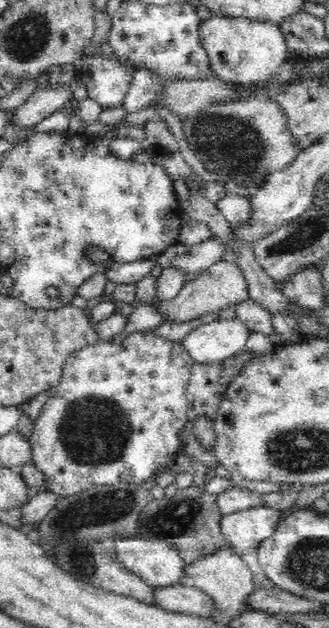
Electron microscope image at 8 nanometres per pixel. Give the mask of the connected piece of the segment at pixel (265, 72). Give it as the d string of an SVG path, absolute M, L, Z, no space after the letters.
M212 16L202 21L198 34L209 59L210 74L228 84L247 86L270 80L289 57L285 33L273 21Z

